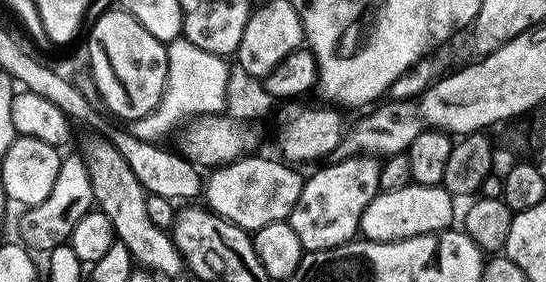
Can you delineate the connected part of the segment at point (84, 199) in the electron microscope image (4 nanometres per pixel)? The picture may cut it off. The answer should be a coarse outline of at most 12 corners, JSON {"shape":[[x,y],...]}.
{"shape":[[82,154],[66,156],[53,193],[22,212],[18,242],[50,253],[92,210]]}

